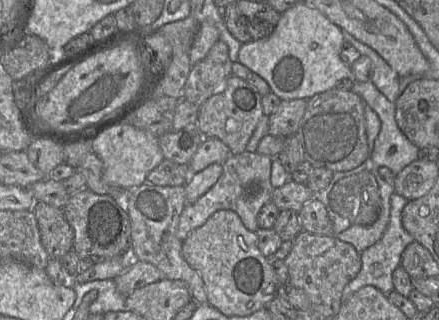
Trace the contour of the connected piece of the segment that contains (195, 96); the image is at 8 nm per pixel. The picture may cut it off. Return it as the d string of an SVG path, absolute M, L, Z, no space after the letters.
M218 40L206 57L192 66L184 87L184 99L200 107L209 97L222 92L227 78L232 75L232 64L227 44Z

